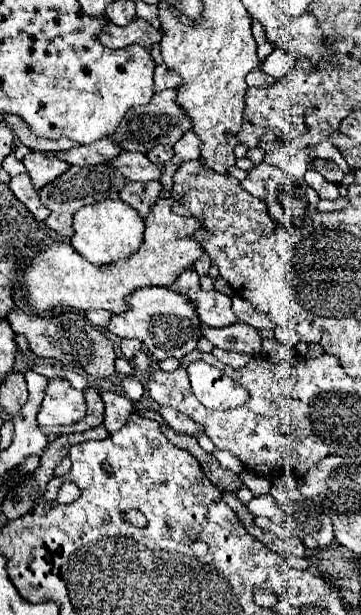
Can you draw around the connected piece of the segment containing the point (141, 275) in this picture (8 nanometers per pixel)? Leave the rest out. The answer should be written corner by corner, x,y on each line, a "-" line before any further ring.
160,199
150,215
144,219
146,231
144,231
144,243
138,253
134,253
126,261
118,261
110,267
96,267
88,263
82,255
74,251
72,245
58,243
32,259
32,263
24,271
22,287
28,305
32,311
40,313
46,309
52,309
56,305
60,307
74,307
82,311
90,309
108,309
112,313
124,313
128,309
126,297
140,289
150,285
164,285
170,287
186,269
192,269
198,259
202,259
204,249
194,239
194,233
202,229
204,225
198,219
182,217
170,211
170,199

